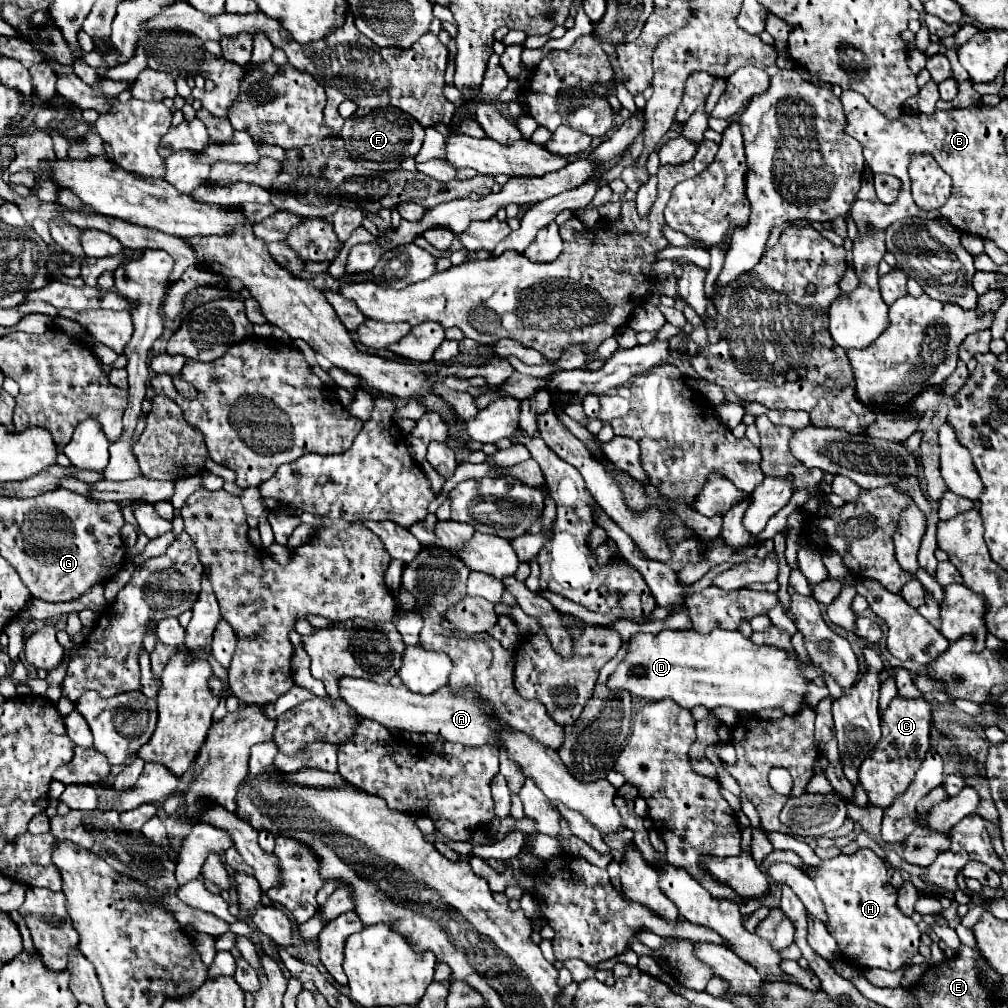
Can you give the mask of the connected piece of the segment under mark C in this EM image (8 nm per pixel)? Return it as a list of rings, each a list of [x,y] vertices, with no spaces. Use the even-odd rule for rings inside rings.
[[[897,695],[887,711],[881,715],[881,739],[873,755],[865,757],[859,767],[859,781],[867,791],[869,803],[887,809],[899,795],[911,785],[919,765],[923,763],[929,751],[929,727],[931,727],[931,703],[921,697],[903,697]]]

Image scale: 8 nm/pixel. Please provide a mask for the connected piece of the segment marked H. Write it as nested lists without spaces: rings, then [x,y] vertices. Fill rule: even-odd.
[[[859,849],[853,855],[837,855],[821,865],[801,867],[819,889],[827,905],[829,933],[837,939],[841,955],[859,967],[879,967],[897,971],[907,959],[919,953],[921,931],[911,917],[905,917],[897,905],[897,891],[889,883],[885,863],[871,851]],[[877,877],[877,883],[871,879]]]

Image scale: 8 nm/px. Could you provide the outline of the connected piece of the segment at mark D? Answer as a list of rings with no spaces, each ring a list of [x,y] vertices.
[[[693,629],[657,635],[635,633],[627,645],[625,659],[607,679],[607,687],[613,691],[625,689],[647,701],[673,699],[685,709],[705,705],[757,713],[767,707],[781,707],[787,715],[795,715],[805,705],[805,677],[797,657],[787,657],[783,649],[771,645],[755,645],[739,631],[715,629],[709,635],[699,635]]]

